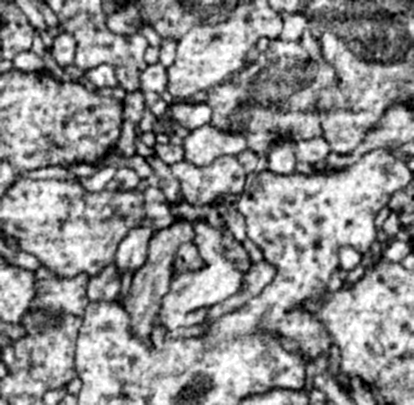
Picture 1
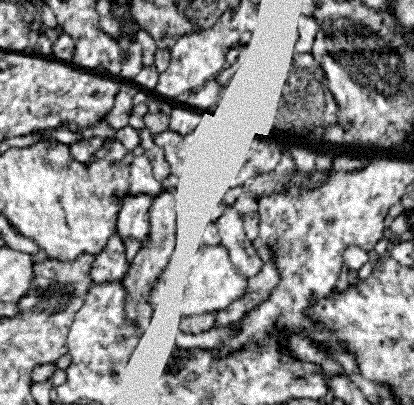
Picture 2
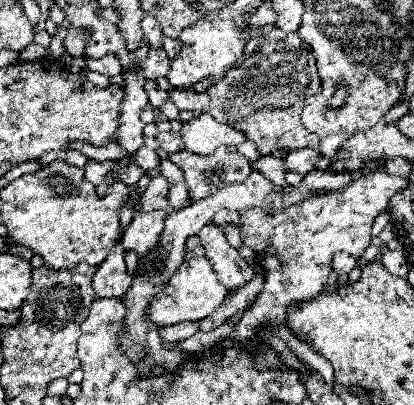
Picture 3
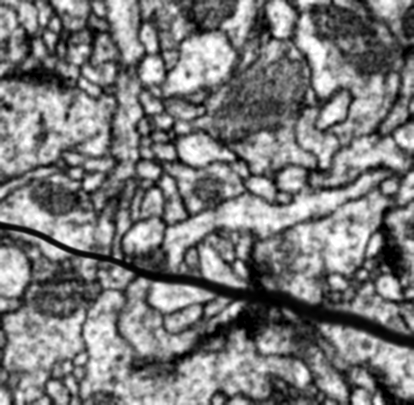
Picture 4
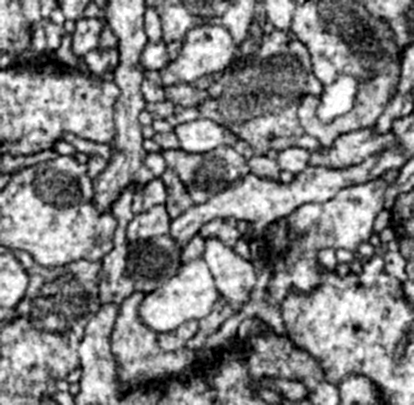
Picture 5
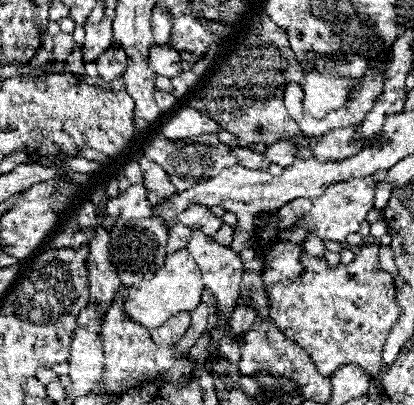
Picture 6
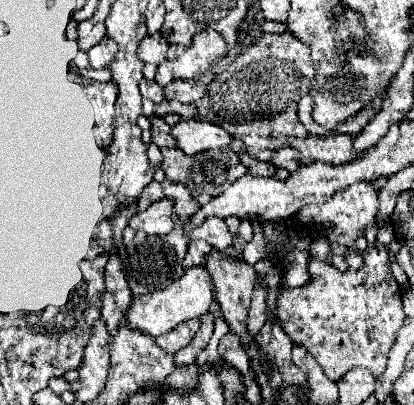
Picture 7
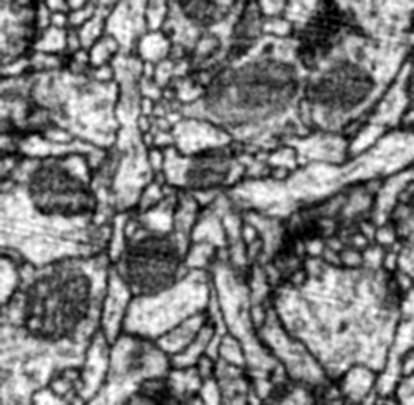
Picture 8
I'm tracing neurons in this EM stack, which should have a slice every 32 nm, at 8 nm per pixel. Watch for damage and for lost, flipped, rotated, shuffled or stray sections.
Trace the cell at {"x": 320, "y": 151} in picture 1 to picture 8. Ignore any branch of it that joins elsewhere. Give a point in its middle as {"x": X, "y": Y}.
{"x": 285, "y": 157}

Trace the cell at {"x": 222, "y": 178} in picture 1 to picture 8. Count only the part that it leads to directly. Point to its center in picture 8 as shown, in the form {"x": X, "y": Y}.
{"x": 205, "y": 176}

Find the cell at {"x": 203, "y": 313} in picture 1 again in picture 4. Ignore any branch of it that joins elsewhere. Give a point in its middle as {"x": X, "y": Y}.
{"x": 175, "y": 323}

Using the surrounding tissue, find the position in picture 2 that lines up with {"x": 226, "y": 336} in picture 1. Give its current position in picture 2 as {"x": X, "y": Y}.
{"x": 239, "y": 343}

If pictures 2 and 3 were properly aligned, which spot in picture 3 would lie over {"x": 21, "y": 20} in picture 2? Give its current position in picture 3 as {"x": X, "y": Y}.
{"x": 28, "y": 14}

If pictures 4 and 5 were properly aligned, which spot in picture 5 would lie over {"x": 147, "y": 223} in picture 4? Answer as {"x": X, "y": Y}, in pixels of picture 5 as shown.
{"x": 150, "y": 215}

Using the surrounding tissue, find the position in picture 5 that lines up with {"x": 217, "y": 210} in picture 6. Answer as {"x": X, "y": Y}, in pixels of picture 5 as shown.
{"x": 232, "y": 222}

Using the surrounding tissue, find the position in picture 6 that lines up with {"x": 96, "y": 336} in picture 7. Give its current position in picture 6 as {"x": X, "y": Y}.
{"x": 86, "y": 328}

